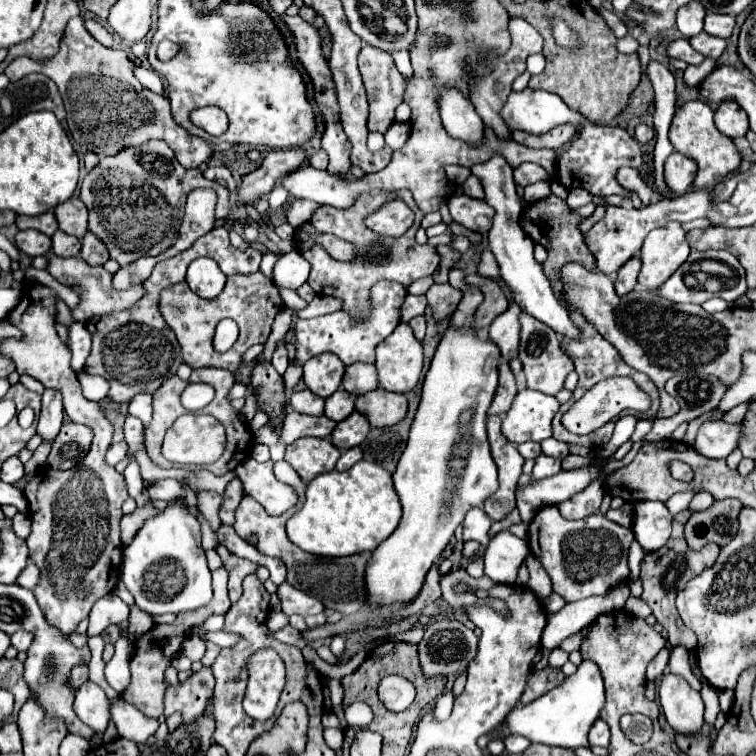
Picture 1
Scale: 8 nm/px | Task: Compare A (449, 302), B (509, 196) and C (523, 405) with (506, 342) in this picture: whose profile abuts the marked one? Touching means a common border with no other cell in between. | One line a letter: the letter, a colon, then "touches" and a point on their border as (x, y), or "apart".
A: apart
B: touches (519, 306)
C: apart

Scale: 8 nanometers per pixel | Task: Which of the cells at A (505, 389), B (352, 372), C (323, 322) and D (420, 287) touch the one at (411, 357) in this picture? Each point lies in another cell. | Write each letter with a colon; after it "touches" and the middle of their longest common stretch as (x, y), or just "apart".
A: apart
B: touches (377, 374)
C: touches (382, 340)
D: apart

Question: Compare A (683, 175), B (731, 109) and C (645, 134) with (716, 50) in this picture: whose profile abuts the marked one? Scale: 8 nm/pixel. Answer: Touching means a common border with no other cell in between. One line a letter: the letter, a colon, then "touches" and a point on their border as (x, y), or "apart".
A: apart
B: apart
C: apart

